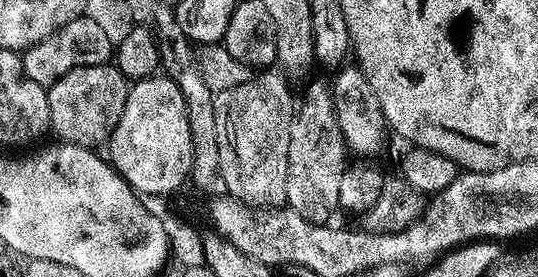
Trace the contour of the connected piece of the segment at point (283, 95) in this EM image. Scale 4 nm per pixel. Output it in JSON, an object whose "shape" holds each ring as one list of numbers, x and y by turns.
{"shape":[[274,71,259,72,248,83,240,83,240,87,231,87,228,91,220,91,214,95,215,119,217,142,219,143,220,163,219,178,221,184,226,184,225,192,233,197,235,201,243,201,244,204,250,205,253,209,280,209,286,205,286,196,288,195,288,135,292,127,294,110,296,108,296,97,290,94,290,85,278,73]]}

